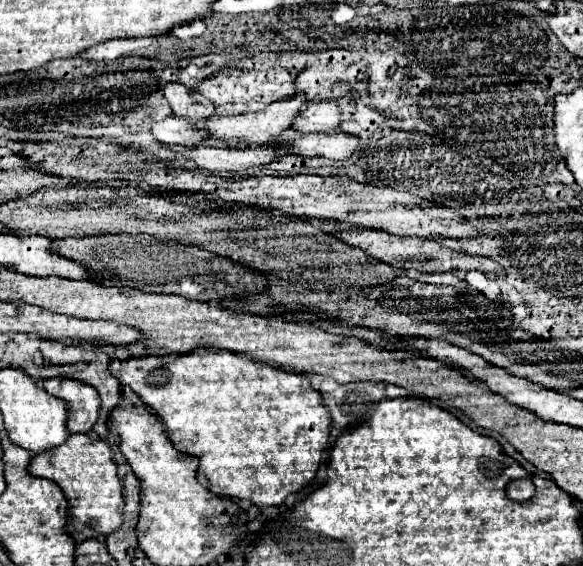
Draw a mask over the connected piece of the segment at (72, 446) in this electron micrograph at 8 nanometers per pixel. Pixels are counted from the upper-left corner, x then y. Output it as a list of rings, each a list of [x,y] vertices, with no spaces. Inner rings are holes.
[[[70,434],[62,446],[42,452],[30,460],[28,472],[32,476],[56,482],[70,502],[68,530],[76,542],[90,538],[104,538],[122,526],[122,484],[116,474],[116,464],[106,440],[90,438],[88,434]],[[110,480],[110,482],[108,482]]]

